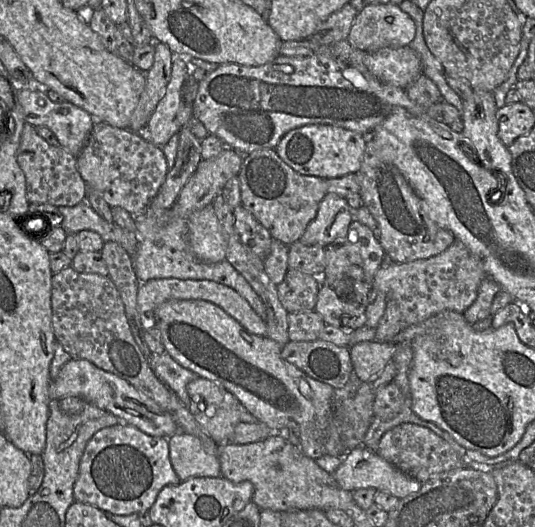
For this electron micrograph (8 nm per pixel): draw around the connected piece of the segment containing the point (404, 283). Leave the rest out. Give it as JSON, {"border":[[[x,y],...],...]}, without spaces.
{"border":[[[459,240],[444,252],[428,259],[406,263],[382,264],[371,288],[383,292],[388,300],[397,303],[404,328],[418,324],[443,311],[463,314],[475,301],[481,282],[486,277],[481,260]]]}

